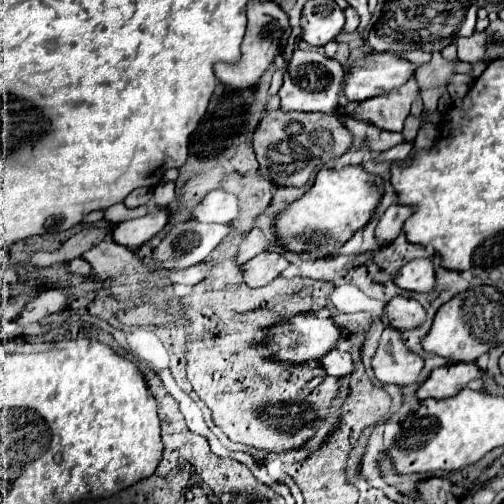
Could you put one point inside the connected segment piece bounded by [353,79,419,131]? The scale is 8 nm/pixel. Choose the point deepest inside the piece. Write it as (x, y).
(388, 111)

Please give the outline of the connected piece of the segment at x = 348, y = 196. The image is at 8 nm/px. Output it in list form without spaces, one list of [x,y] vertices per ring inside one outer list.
[[[361,165],[343,167],[339,171],[321,169],[315,177],[315,185],[279,213],[275,221],[279,243],[283,243],[289,251],[305,251],[311,257],[337,255],[339,247],[373,219],[381,197],[383,187],[379,185],[379,177],[365,171]]]

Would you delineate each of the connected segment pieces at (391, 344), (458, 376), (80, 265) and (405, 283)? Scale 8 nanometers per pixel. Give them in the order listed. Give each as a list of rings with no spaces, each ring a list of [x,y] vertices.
[[[385,327],[379,349],[373,357],[375,377],[383,385],[399,385],[399,387],[417,385],[421,381],[425,361],[419,355],[411,353],[399,337],[401,337],[399,329]]]
[[[455,363],[451,367],[435,369],[429,379],[417,389],[419,399],[447,399],[465,387],[483,391],[483,377],[477,363]]]
[[[73,259],[73,261],[67,265],[67,271],[75,273],[75,275],[89,275],[89,273],[91,273],[91,265],[89,265],[85,259]]]
[[[413,259],[395,275],[395,283],[407,291],[431,291],[435,287],[435,269],[431,259]]]

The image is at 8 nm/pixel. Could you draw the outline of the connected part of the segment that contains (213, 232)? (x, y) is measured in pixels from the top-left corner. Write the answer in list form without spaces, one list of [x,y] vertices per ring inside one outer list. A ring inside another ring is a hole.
[[[195,219],[187,221],[187,223],[179,223],[175,225],[165,239],[159,243],[157,249],[153,249],[153,257],[167,269],[187,269],[191,265],[201,263],[219,243],[223,243],[223,239],[233,231],[231,225],[219,225],[219,223],[199,223]]]

